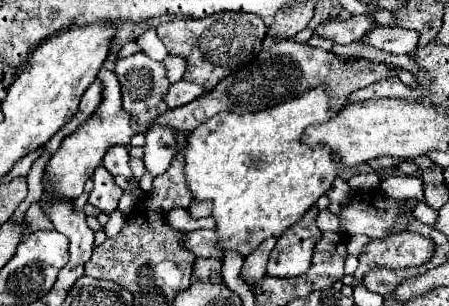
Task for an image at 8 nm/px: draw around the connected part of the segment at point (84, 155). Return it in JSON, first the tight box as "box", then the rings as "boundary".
{"box":[44,67,134,201],"boundary":[[[102,67],[98,71],[96,81],[100,81],[102,85],[102,101],[98,105],[98,109],[86,119],[86,123],[82,123],[76,133],[68,135],[60,149],[52,155],[52,159],[48,161],[46,169],[44,169],[44,195],[52,197],[52,199],[68,199],[74,201],[82,191],[86,181],[92,177],[92,173],[100,167],[102,157],[106,155],[108,147],[112,145],[128,145],[130,137],[134,135],[134,131],[130,129],[130,119],[126,115],[126,111],[122,111],[122,97],[120,97],[120,83],[114,71]]]}

